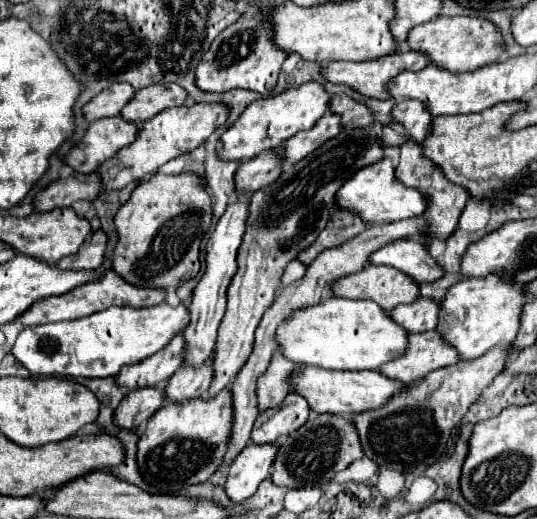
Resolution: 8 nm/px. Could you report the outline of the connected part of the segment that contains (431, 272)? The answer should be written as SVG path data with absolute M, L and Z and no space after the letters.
M418 239L392 241L392 243L380 247L376 253L372 253L368 263L390 265L390 267L410 275L416 283L436 281L438 277L442 277L440 265L428 255L428 249L422 243L418 243Z

